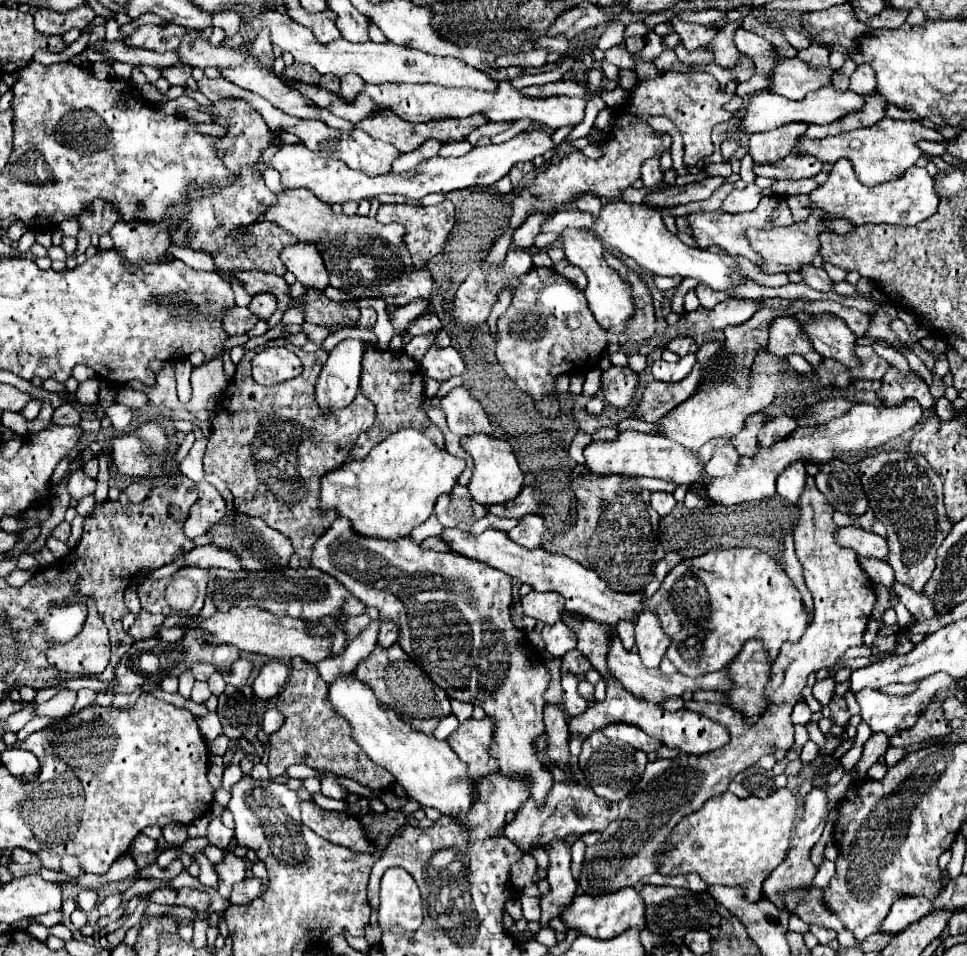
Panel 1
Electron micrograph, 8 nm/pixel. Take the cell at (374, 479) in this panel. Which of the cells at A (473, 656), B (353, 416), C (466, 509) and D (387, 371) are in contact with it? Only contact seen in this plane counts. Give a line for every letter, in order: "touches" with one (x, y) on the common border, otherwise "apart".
A: touches (368, 535)
B: touches (320, 482)
C: touches (440, 496)
D: touches (395, 432)

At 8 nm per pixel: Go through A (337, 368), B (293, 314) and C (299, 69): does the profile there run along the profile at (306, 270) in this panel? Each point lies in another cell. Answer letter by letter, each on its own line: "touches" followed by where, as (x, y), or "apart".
A: apart
B: apart
C: apart

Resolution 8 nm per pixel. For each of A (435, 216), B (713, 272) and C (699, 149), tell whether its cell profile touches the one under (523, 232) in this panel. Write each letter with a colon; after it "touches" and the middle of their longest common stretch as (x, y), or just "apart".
A: apart
B: touches (543, 223)
C: touches (524, 223)

